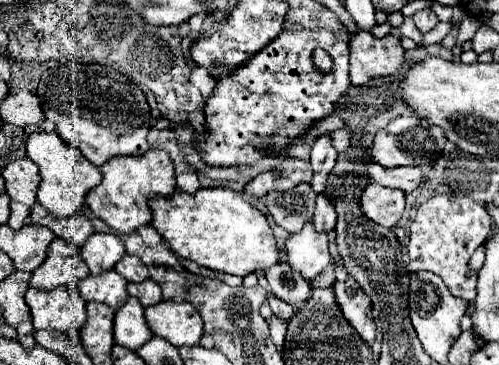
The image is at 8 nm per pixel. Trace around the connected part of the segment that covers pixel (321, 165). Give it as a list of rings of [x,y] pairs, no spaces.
[[[329,134],[317,138],[315,144],[313,144],[313,152],[311,152],[311,166],[313,166],[313,182],[311,182],[311,186],[313,186],[313,190],[317,194],[321,194],[325,190],[327,176],[333,170],[335,162],[337,162],[337,152],[335,152],[335,148],[331,144]]]

